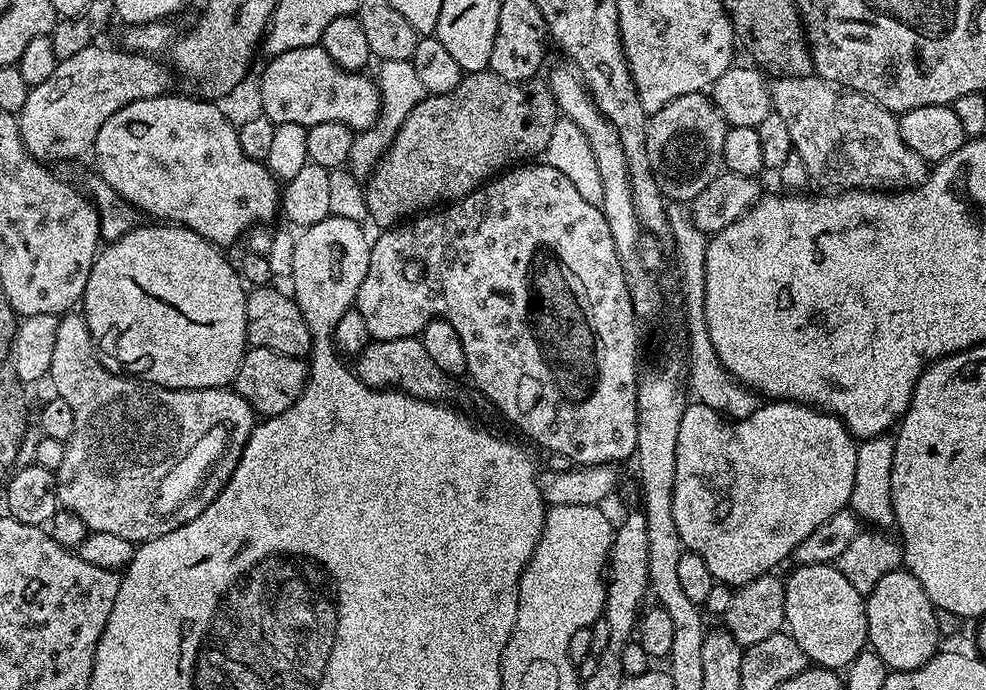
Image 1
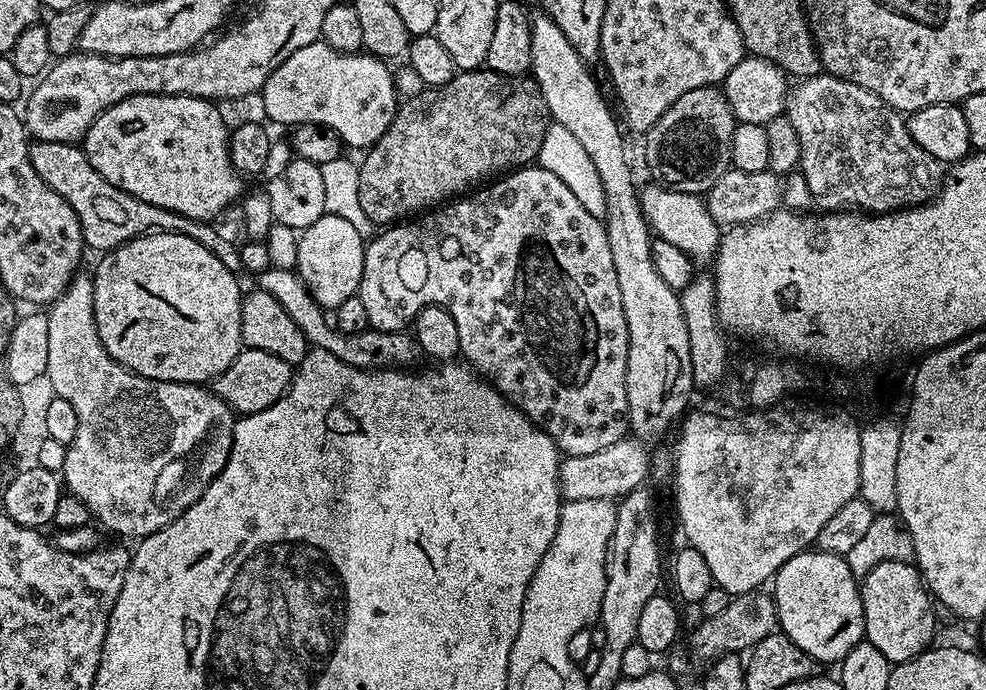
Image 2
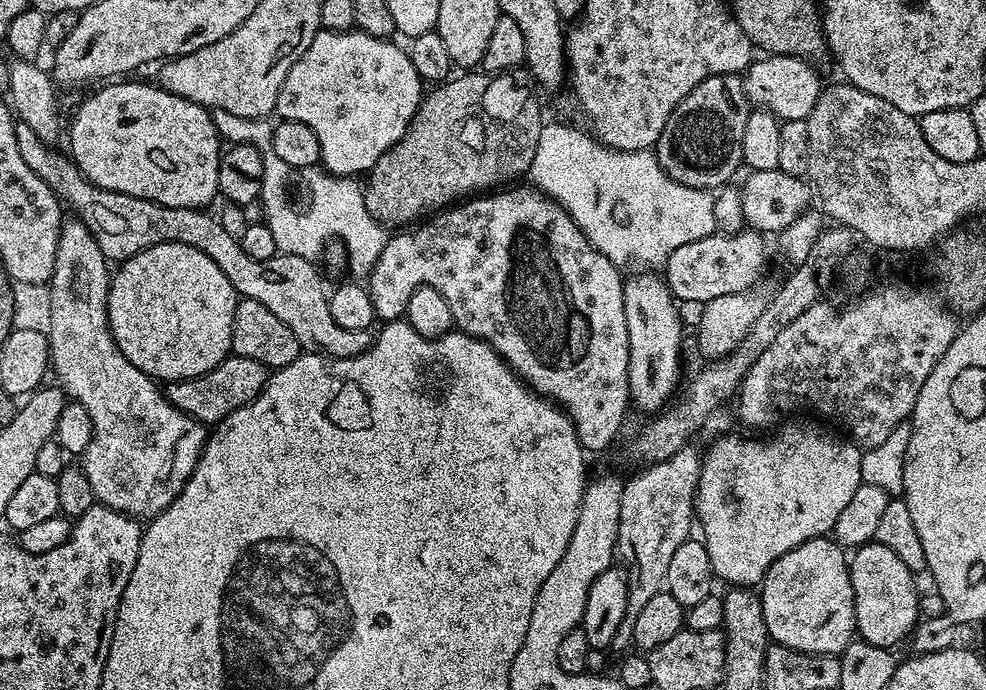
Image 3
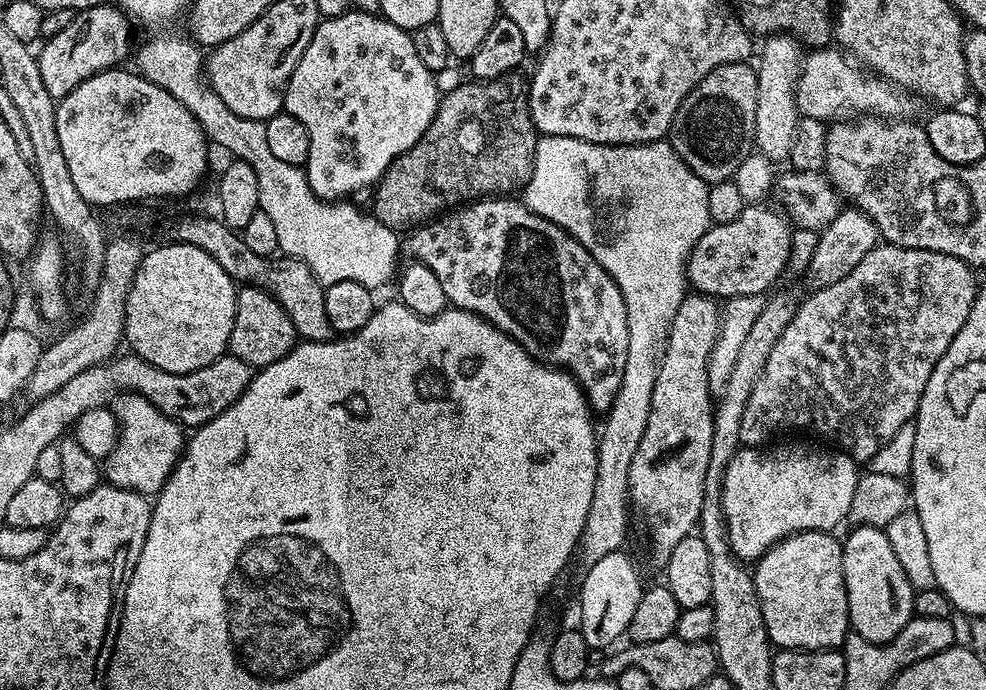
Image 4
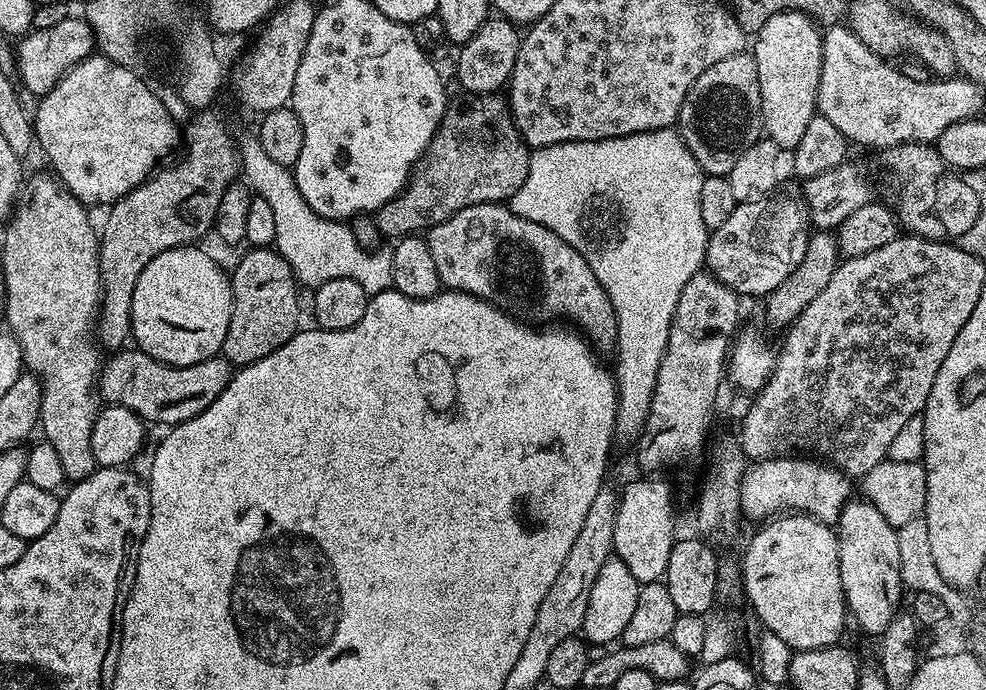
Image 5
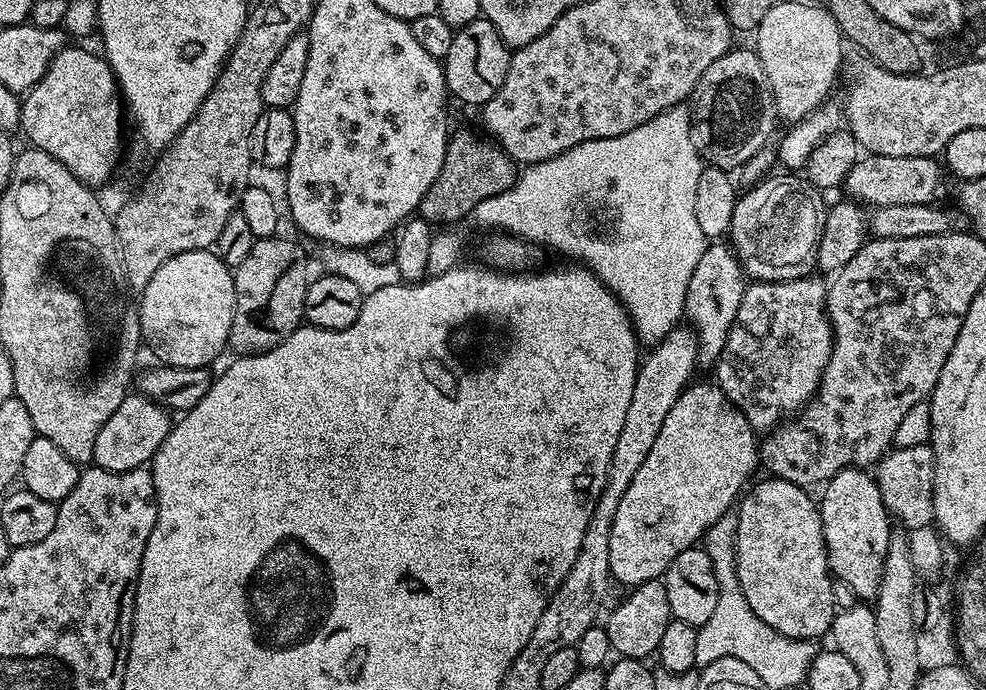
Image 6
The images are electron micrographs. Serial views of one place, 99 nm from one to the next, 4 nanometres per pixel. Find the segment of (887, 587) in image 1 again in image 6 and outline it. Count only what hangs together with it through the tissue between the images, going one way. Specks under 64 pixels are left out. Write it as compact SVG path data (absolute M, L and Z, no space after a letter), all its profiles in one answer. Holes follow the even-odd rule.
M843 468L823 488L824 497L819 497L818 507L829 569L839 583L841 580L856 595L857 601L875 601L882 582L884 555L894 531L893 525L888 525L890 517L876 481L865 469Z

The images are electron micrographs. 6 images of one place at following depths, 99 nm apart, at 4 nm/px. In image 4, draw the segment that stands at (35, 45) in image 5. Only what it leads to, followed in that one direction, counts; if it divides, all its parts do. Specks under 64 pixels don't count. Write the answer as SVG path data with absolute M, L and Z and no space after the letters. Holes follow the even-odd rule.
M101 2L96 8L77 11L74 22L70 22L66 30L47 37L39 45L42 82L46 82L46 90L50 90L53 100L58 102L63 96L70 94L70 90L86 82L86 78L125 63L123 60L128 56L128 43L132 40L128 24L130 25L129 17L119 7L111 8L108 2Z

